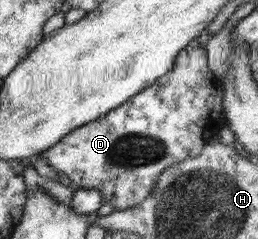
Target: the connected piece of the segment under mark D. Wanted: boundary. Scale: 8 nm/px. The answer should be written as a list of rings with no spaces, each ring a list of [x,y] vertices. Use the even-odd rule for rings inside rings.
[[[198,38],[176,56],[172,70],[156,79],[150,87],[94,122],[75,128],[39,156],[45,158],[57,173],[65,173],[79,188],[97,190],[115,210],[139,205],[152,193],[162,171],[199,155],[207,142],[226,125],[221,81],[209,70],[206,49]]]

